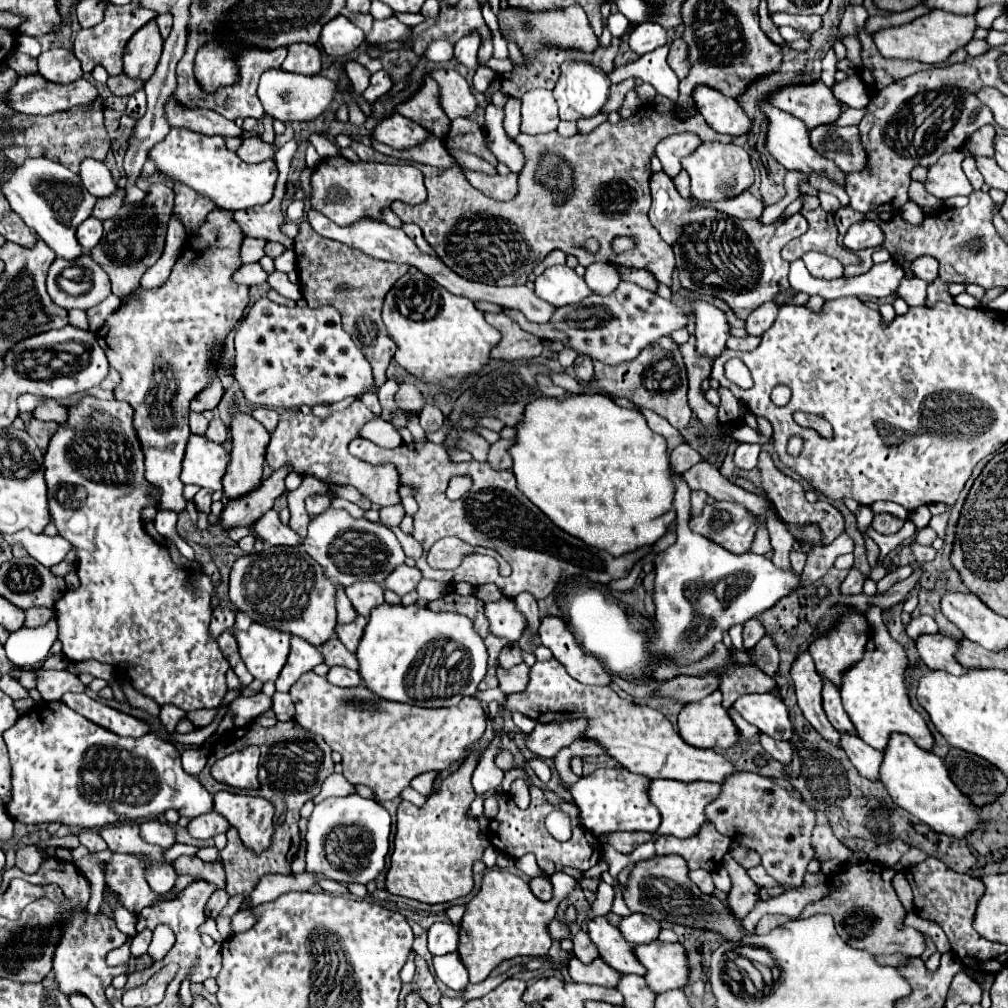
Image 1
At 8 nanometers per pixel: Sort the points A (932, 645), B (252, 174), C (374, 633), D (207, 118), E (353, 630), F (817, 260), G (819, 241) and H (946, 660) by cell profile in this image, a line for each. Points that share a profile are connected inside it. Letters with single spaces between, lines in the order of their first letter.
A H
B
C
D
E
F
G

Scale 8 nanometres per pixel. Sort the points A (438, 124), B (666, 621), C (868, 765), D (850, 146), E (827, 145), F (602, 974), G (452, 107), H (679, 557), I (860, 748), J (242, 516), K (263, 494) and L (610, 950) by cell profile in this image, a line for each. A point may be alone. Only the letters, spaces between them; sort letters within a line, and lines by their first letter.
A
B H
C I
D E
F
G
J K
L

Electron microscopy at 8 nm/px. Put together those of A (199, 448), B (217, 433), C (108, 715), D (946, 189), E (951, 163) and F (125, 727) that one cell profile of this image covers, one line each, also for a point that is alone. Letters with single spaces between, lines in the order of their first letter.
A
B
C F
D E

